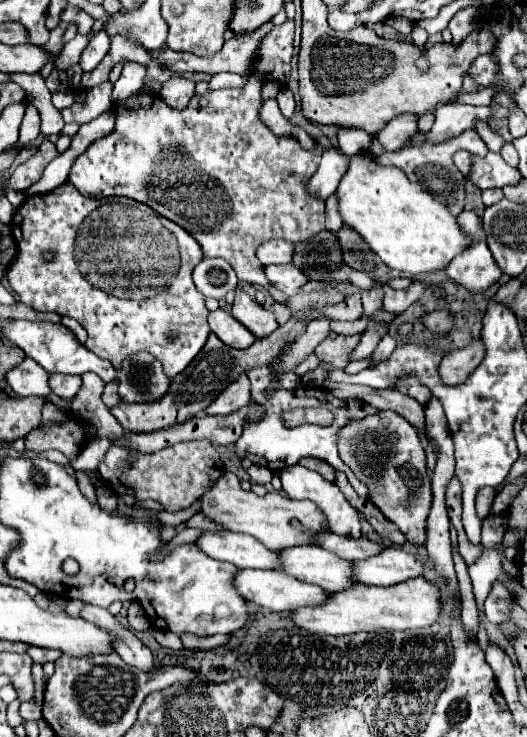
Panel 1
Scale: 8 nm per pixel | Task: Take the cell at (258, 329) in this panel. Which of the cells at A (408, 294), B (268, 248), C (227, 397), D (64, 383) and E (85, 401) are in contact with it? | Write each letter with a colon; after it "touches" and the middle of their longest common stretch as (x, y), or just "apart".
A: apart
B: apart
C: apart
D: apart
E: apart

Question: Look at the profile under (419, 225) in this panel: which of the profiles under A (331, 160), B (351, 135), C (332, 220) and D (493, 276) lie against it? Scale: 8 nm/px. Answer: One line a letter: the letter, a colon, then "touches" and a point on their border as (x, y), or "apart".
A: touches (343, 175)
B: touches (357, 153)
C: touches (338, 208)
D: touches (456, 256)

